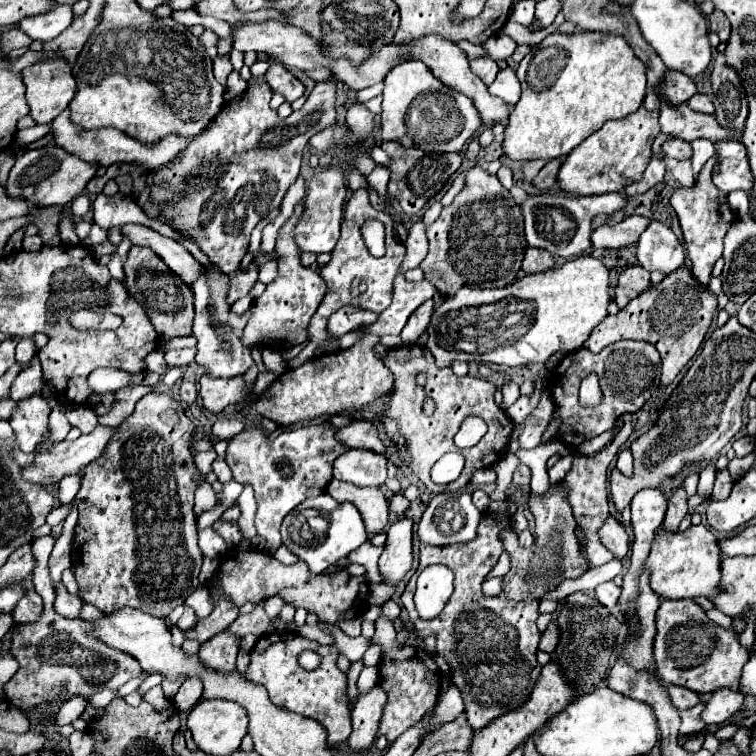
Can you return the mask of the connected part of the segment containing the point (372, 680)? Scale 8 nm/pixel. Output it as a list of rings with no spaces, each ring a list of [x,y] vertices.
[[[365,667],[359,675],[359,691],[361,693],[367,693],[373,689],[373,685],[377,685],[379,681],[379,675],[377,675],[377,667]]]

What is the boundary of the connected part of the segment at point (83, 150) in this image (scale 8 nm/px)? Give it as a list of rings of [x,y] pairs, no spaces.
[[[65,109],[61,115],[57,115],[53,121],[51,121],[51,133],[53,133],[53,143],[61,149],[65,149],[67,153],[71,155],[77,155],[79,159],[87,161],[87,163],[95,163],[97,167],[109,167],[113,163],[143,163],[145,167],[149,167],[151,171],[161,167],[161,165],[167,165],[169,159],[183,151],[183,147],[187,147],[187,143],[191,139],[179,139],[179,135],[169,135],[167,139],[161,139],[159,143],[155,143],[155,149],[139,143],[137,139],[131,139],[129,135],[123,135],[121,131],[117,129],[97,129],[97,131],[85,131],[83,127],[71,123],[69,119],[69,109]]]

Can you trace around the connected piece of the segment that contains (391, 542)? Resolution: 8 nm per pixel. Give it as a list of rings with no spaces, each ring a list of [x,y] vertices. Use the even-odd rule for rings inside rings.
[[[403,519],[391,525],[387,531],[385,551],[379,557],[379,573],[385,583],[399,583],[413,565],[413,521]]]

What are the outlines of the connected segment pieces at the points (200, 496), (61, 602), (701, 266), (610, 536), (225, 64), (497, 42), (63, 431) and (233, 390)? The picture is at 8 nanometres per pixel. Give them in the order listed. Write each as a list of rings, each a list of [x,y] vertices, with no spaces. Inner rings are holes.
[[[203,475],[195,477],[195,481],[199,483],[199,487],[197,487],[197,493],[195,493],[195,507],[193,507],[193,511],[195,511],[195,515],[199,517],[201,513],[205,513],[205,511],[209,511],[211,507],[215,507],[217,495],[215,495],[215,491],[211,489],[211,485],[205,481]]]
[[[59,583],[57,589],[55,589],[57,597],[55,597],[55,603],[53,603],[53,609],[63,615],[63,617],[69,617],[69,619],[75,619],[79,617],[79,611],[81,611],[81,599],[77,595],[69,595],[67,589]]]
[[[711,157],[707,161],[707,165],[703,167],[695,187],[691,187],[691,189],[681,187],[671,197],[671,205],[673,205],[679,221],[681,221],[681,227],[683,227],[687,255],[693,263],[691,273],[703,287],[709,285],[713,265],[723,253],[723,237],[727,233],[727,227],[731,227],[731,223],[735,219],[735,213],[731,211],[731,207],[727,203],[727,193],[723,193],[719,189],[713,189],[713,181],[711,181],[713,165],[715,165],[715,157]]]
[[[607,517],[603,521],[603,525],[599,527],[599,539],[601,543],[615,553],[615,557],[625,557],[627,549],[629,549],[629,537],[625,533],[625,527],[615,519],[615,517]]]
[[[215,57],[215,59],[213,59],[213,73],[215,73],[215,79],[217,79],[221,85],[227,83],[227,77],[229,77],[231,71],[233,71],[233,67],[231,67],[229,57]]]
[[[497,33],[497,35],[493,35],[483,47],[487,49],[487,53],[489,53],[491,59],[501,61],[501,59],[507,59],[507,57],[513,55],[517,43],[515,43],[509,35],[505,35],[505,33]]]
[[[61,406],[55,407],[49,415],[49,428],[52,431],[51,441],[58,444],[66,439],[71,429],[65,410]]]
[[[207,375],[201,377],[201,399],[203,407],[211,413],[221,413],[229,403],[235,403],[241,395],[245,395],[245,383],[243,377],[239,379],[207,379]]]

